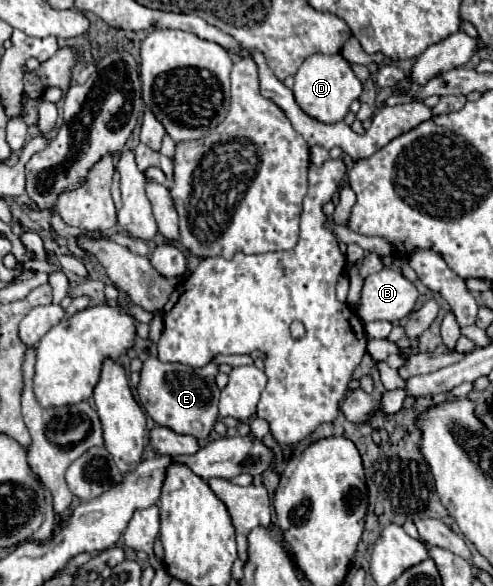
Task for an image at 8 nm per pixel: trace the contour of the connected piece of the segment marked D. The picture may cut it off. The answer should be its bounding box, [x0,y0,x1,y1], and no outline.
[294,53,362,123]

